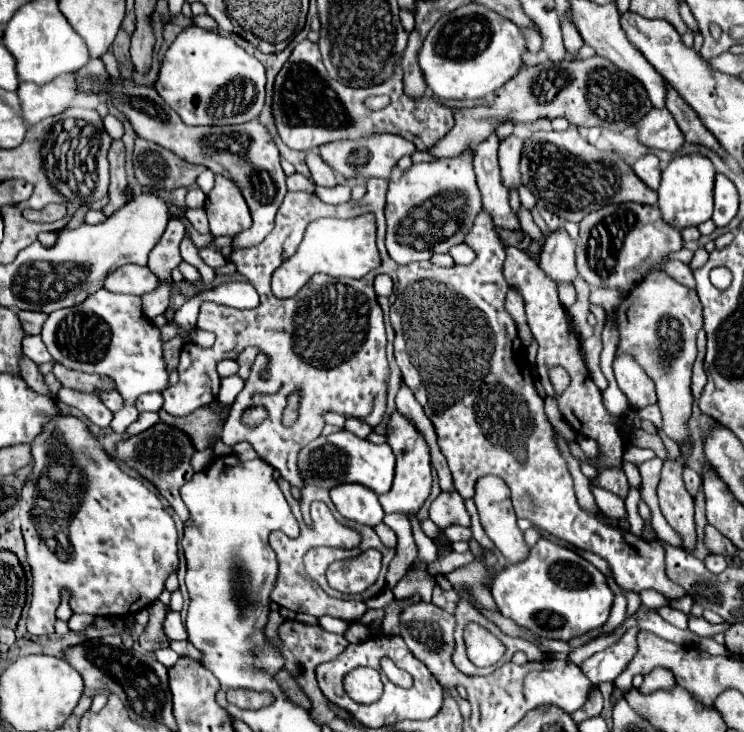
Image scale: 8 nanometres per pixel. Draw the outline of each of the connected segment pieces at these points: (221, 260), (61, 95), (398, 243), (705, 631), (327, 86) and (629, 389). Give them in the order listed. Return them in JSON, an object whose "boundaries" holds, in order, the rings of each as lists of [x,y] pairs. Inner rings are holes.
{"boundaries":[[[[210,246],[200,250],[200,258],[202,258],[208,266],[212,266],[212,268],[222,268],[222,266],[226,264],[226,258],[220,254],[220,250],[210,248]]],[[[72,74],[58,76],[56,80],[38,86],[32,82],[22,82],[18,86],[18,98],[22,106],[22,118],[28,126],[60,114],[64,108],[70,106],[72,98],[76,96],[76,86]]],[[[466,148],[454,158],[436,158],[424,164],[412,164],[398,182],[390,180],[388,186],[388,254],[398,264],[430,260],[438,252],[448,252],[454,244],[464,242],[478,212],[482,210],[480,190],[474,174],[474,148]]],[[[690,616],[688,620],[688,628],[700,637],[712,638],[718,633],[724,633],[728,624],[726,622],[722,624],[711,624],[703,617]]],[[[302,40],[300,44],[296,44],[290,58],[278,72],[274,82],[274,96],[272,96],[272,116],[282,142],[288,148],[300,152],[318,148],[320,144],[332,140],[344,140],[344,138],[354,140],[374,132],[398,134],[414,142],[418,150],[428,150],[454,124],[454,116],[450,108],[438,104],[434,98],[424,96],[420,100],[412,100],[404,96],[400,68],[396,68],[392,80],[372,88],[350,88],[340,84],[338,80],[332,80],[326,74],[326,68],[322,64],[318,44],[310,40]],[[374,94],[388,94],[390,104],[376,112],[368,110],[364,106],[364,98]]],[[[624,354],[614,358],[614,376],[620,390],[626,394],[632,408],[642,410],[646,406],[656,404],[654,382],[646,376],[646,372],[632,360],[632,356]]]]}

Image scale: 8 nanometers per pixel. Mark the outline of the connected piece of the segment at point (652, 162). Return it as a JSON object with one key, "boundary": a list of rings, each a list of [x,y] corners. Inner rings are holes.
{"boundary":[[[646,154],[642,156],[634,166],[632,170],[636,172],[636,176],[650,188],[650,190],[658,190],[658,184],[660,184],[660,162],[654,154]]]}

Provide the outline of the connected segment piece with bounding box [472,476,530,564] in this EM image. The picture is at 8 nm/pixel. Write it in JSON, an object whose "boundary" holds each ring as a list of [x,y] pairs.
{"boundary":[[[482,476],[476,480],[476,492],[474,492],[472,500],[476,502],[476,508],[480,514],[480,524],[482,524],[484,532],[496,544],[496,548],[504,554],[504,558],[512,564],[524,560],[524,556],[528,556],[530,548],[524,544],[522,530],[516,526],[516,514],[512,508],[508,484],[504,484],[504,480],[498,476]]]}

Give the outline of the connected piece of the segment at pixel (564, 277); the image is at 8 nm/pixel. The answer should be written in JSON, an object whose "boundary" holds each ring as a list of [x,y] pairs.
{"boundary":[[[564,228],[550,234],[540,254],[540,268],[556,284],[572,284],[578,276],[574,264],[574,240]]]}

